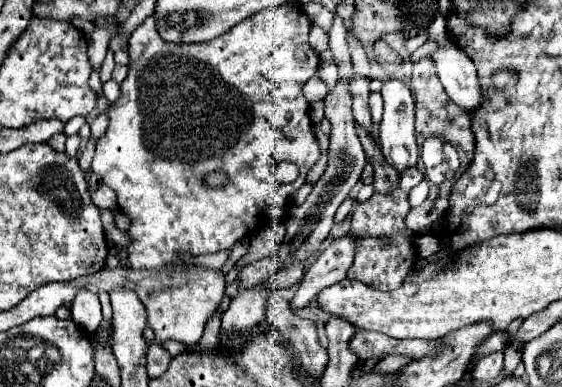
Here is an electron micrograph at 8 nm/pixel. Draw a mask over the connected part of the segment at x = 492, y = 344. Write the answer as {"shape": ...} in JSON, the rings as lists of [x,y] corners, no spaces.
{"shape":[[[493,334],[489,340],[485,340],[485,342],[477,348],[477,354],[487,354],[487,352],[503,350],[507,344],[509,344],[509,334]]]}

